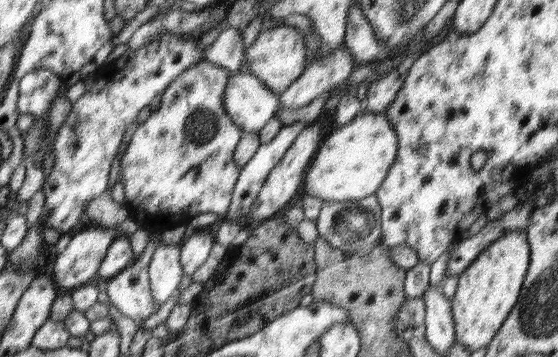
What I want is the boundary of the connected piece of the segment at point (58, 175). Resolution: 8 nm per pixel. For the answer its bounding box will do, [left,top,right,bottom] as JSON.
[42,33,207,235]

